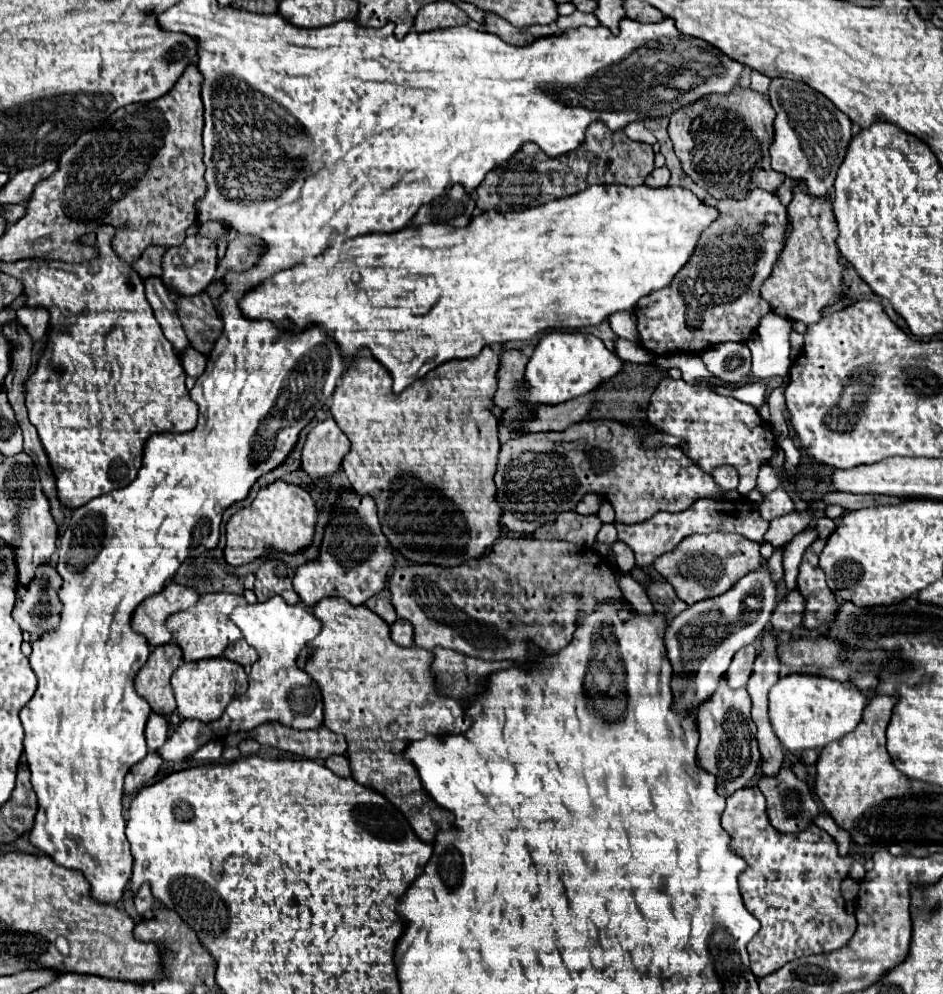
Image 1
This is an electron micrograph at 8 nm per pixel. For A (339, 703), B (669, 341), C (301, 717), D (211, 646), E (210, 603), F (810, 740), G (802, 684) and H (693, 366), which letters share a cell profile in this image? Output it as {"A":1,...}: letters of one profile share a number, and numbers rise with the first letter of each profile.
{"A":1,"B":2,"C":3,"D":4,"E":4,"F":5,"G":5,"H":6}

